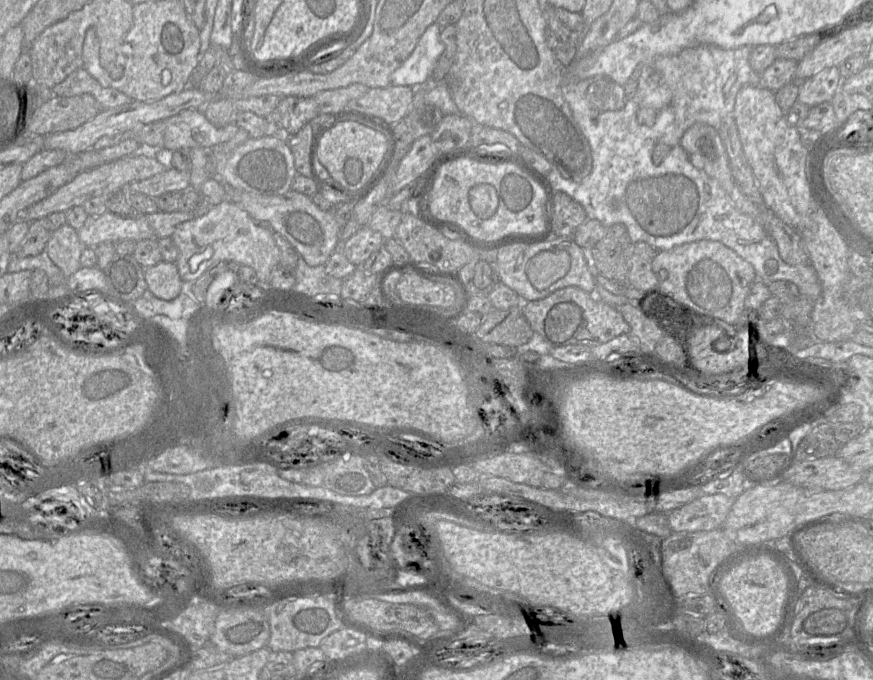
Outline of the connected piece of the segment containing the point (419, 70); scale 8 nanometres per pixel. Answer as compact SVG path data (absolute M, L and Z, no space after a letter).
M436 22L427 27L411 54L391 74L390 84L397 86L410 86L411 88L427 85L427 81L431 77L436 62L445 50L445 46L440 40L440 31L441 27Z

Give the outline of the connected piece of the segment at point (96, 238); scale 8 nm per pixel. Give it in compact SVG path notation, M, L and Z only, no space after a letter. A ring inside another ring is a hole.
M106 211L100 215L88 215L83 226L77 231L84 247L95 248L101 242L130 239L140 241L154 238L154 232L146 215L117 215Z

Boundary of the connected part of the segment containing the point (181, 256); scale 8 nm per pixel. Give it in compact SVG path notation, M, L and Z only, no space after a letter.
M224 199L193 219L175 227L171 238L178 249L175 262L184 284L192 284L209 269L221 265L246 265L254 269L258 283L269 284L269 275L279 265L280 251L265 225L256 222L245 210Z

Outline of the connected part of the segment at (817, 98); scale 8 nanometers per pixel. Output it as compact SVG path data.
M838 67L826 68L818 74L799 82L797 101L809 107L830 102L835 93L841 89L842 81Z

